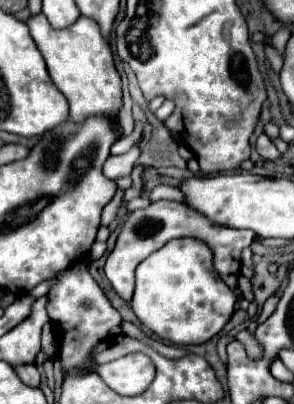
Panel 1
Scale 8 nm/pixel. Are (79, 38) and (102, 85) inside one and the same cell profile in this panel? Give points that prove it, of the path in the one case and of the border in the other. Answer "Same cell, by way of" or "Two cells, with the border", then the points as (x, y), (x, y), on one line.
Same cell, by way of (94, 75)

